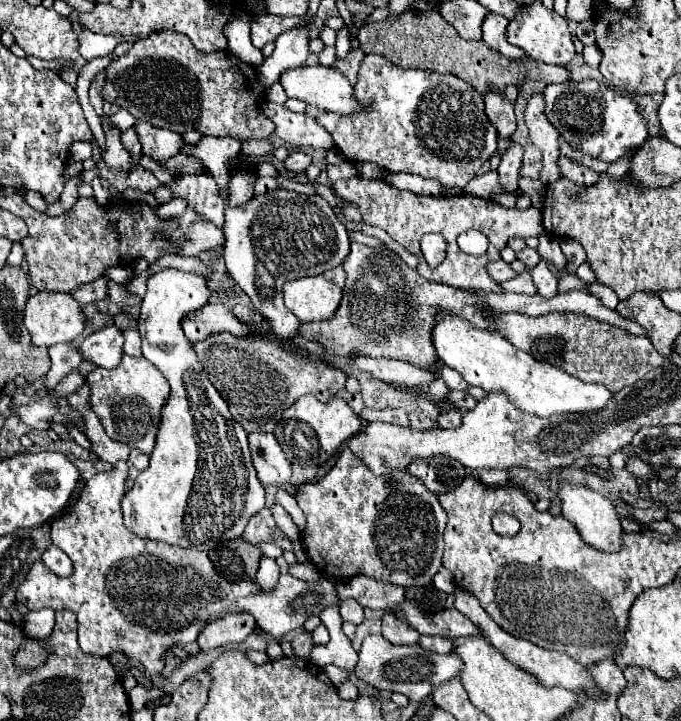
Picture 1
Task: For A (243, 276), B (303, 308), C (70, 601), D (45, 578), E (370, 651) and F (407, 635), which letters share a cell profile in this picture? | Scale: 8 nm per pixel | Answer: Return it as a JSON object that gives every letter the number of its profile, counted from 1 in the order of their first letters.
{"A":1,"B":2,"C":3,"D":3,"E":4,"F":5}

